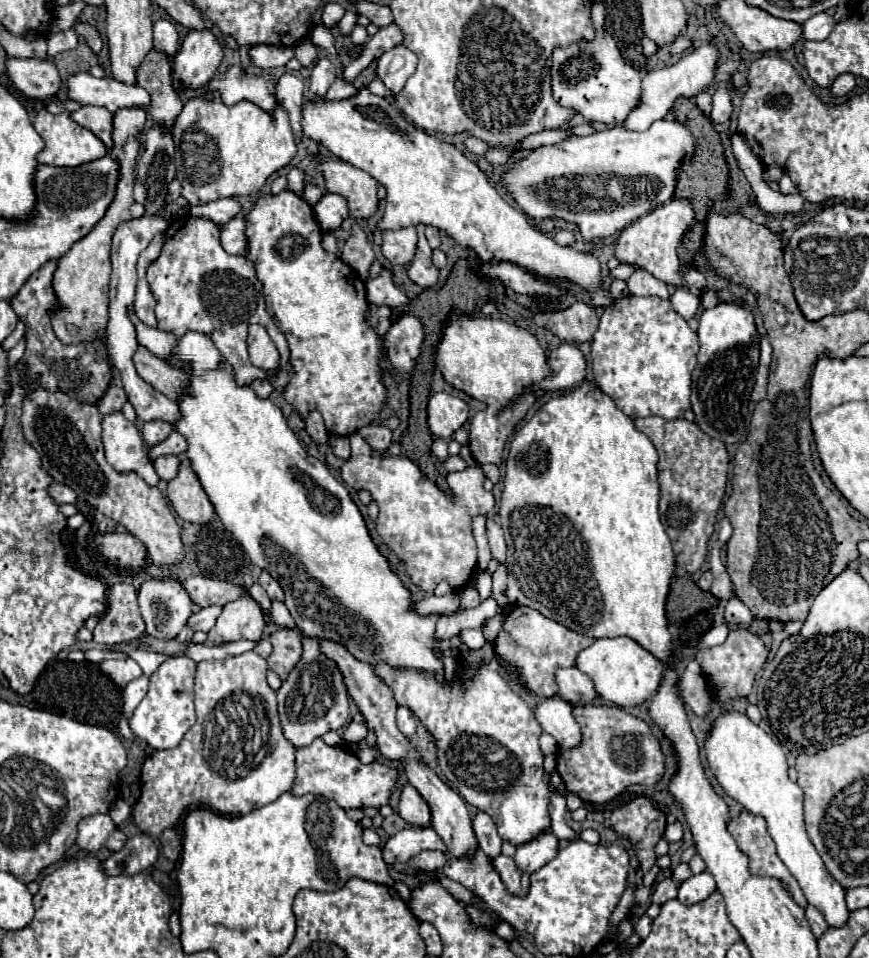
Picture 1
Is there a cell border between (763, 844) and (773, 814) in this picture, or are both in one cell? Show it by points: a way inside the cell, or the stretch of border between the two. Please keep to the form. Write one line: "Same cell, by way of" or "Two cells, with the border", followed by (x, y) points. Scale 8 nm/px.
Two cells, with the border (745, 811), (754, 814), (754, 816), (762, 817), (766, 821), (768, 832), (776, 845), (778, 858), (782, 860), (790, 874), (798, 881), (799, 886)

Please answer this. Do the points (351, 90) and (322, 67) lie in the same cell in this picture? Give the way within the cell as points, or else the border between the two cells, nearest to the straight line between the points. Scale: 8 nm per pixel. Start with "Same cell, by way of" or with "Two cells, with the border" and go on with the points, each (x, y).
Two cells, with the border (325, 97), (326, 92), (328, 92), (330, 86), (332, 86), (334, 80), (336, 79), (336, 76), (339, 73)

